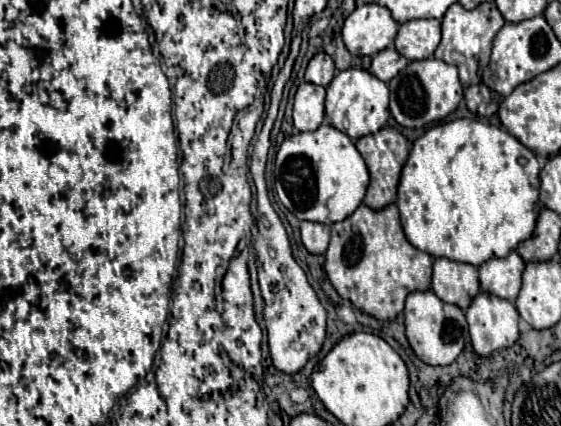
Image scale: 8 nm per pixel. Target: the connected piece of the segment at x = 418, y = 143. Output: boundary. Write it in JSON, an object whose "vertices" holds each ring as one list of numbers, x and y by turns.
{"vertices":[[456,119,430,127,414,141,398,185,396,205,402,215,406,239,434,259,446,257,474,267,494,257,506,257,534,233,542,209,538,199,540,169,540,161,530,149,506,129,492,123,482,123,480,119]]}

